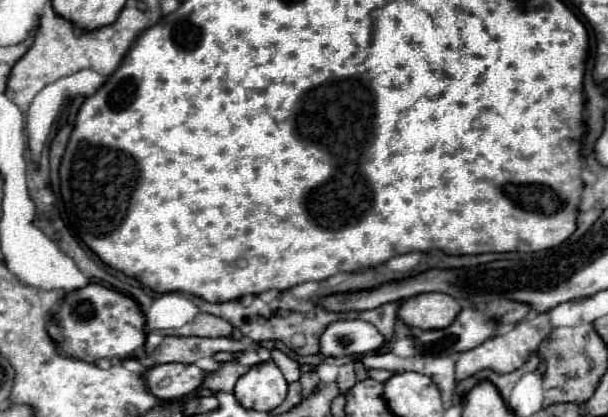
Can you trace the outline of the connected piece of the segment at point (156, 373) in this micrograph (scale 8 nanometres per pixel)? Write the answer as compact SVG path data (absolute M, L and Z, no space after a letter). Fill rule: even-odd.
M166 363L146 369L142 379L154 397L162 401L174 401L196 391L204 381L204 371L196 365Z

